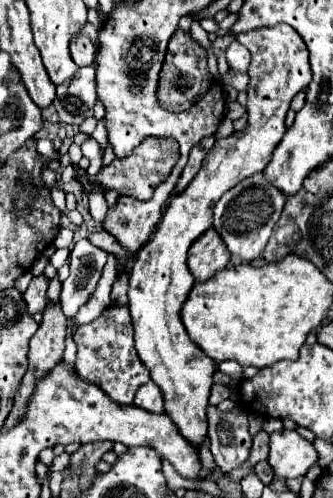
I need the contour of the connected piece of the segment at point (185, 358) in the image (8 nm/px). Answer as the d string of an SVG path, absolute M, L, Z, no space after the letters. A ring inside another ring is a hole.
M279 23L273 27L259 27L249 33L241 33L237 37L241 45L245 45L251 51L251 65L249 65L249 87L247 87L247 127L243 131L237 131L225 139L215 141L213 149L207 153L201 171L195 175L195 179L181 191L177 197L169 201L169 207L165 209L155 235L147 241L147 245L137 253L137 259L133 261L131 273L129 273L129 311L131 311L131 323L135 329L135 349L143 365L149 369L151 381L159 385L165 401L165 413L171 417L171 421L177 425L179 433L197 449L207 439L207 401L209 391L213 385L213 375L217 371L217 365L213 359L209 359L187 335L179 311L185 303L185 297L189 295L195 279L191 271L187 269L187 251L191 243L203 235L211 223L213 223L213 207L221 199L225 191L235 187L239 181L251 177L253 173L259 173L267 167L273 149L285 135L285 115L289 111L291 99L305 89L311 83L311 67L309 67L309 53L295 29L291 29L287 23Z

